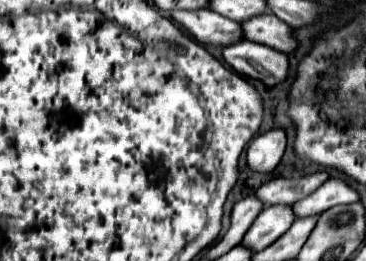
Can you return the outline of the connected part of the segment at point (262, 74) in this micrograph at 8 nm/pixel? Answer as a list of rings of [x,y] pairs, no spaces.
[[[240,41],[224,47],[222,51],[224,51],[224,59],[234,67],[234,71],[258,79],[268,87],[274,87],[286,81],[288,77],[290,71],[288,55],[272,47],[254,41]]]

